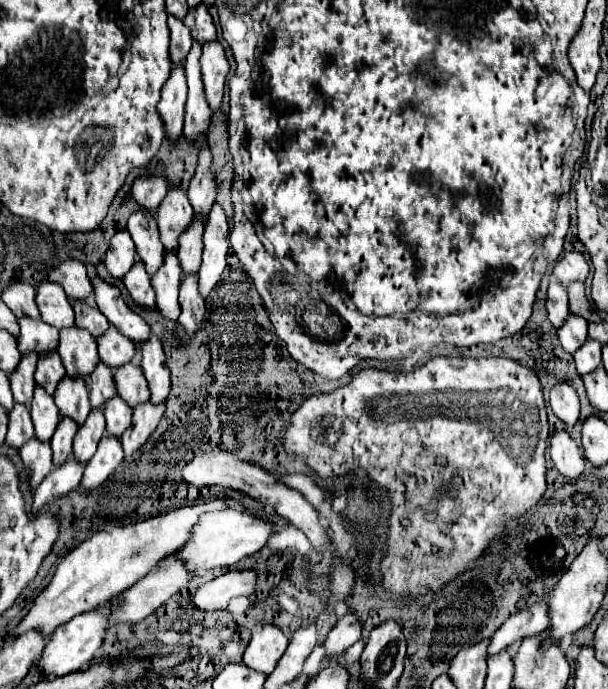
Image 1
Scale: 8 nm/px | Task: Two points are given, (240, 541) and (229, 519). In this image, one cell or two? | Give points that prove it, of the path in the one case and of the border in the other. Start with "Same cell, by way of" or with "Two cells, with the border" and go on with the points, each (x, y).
Same cell, by way of (233, 530)

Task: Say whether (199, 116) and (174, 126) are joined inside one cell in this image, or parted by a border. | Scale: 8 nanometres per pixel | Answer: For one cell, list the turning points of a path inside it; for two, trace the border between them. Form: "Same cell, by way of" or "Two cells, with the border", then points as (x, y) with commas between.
Two cells, with the border (183, 134), (184, 110), (188, 95), (188, 85), (185, 75), (184, 64)

